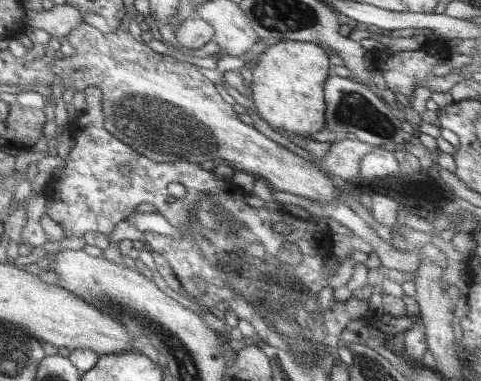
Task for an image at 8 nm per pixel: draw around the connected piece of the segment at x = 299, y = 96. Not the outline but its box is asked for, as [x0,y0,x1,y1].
[250,42,330,134]

